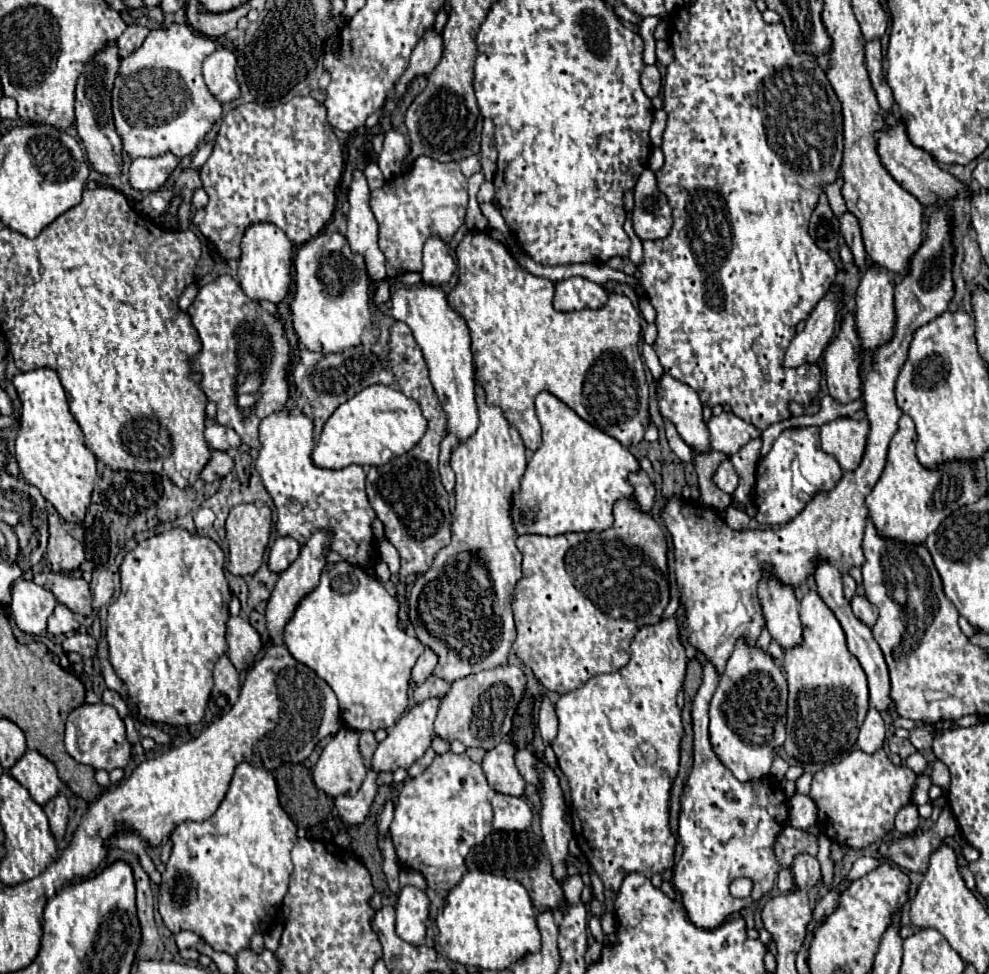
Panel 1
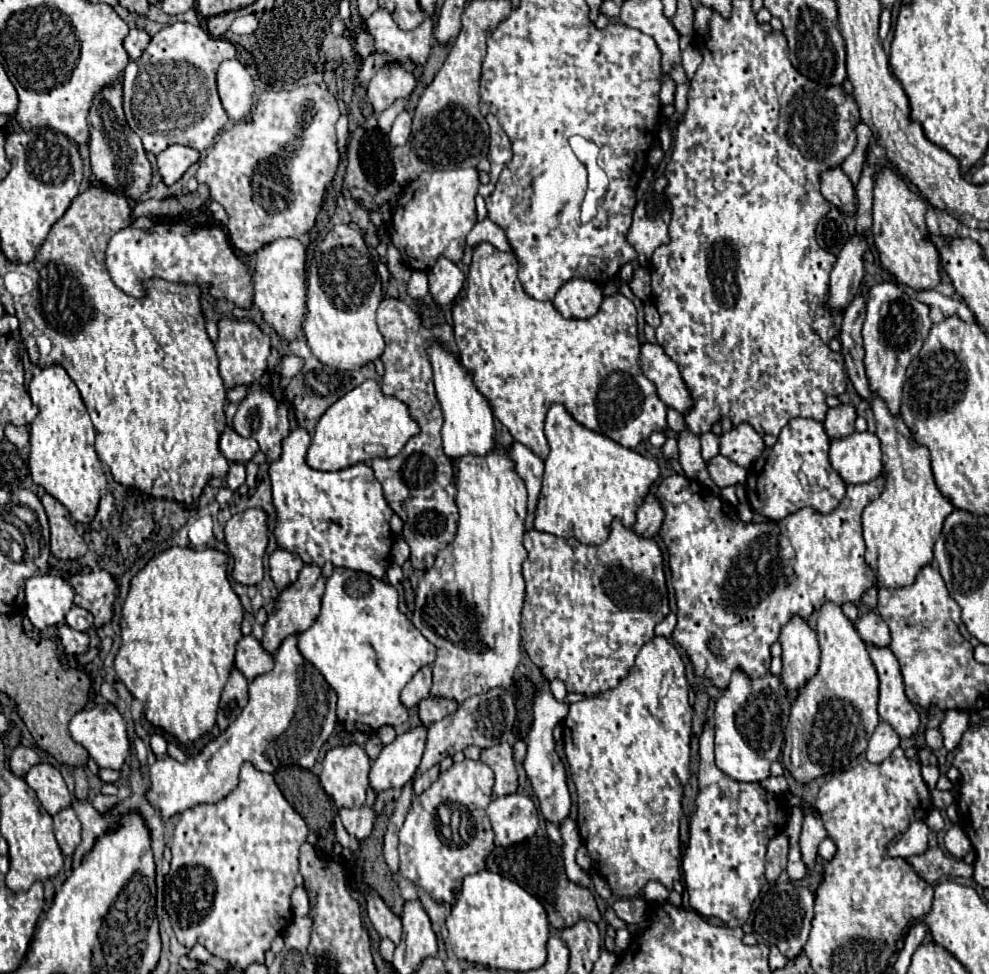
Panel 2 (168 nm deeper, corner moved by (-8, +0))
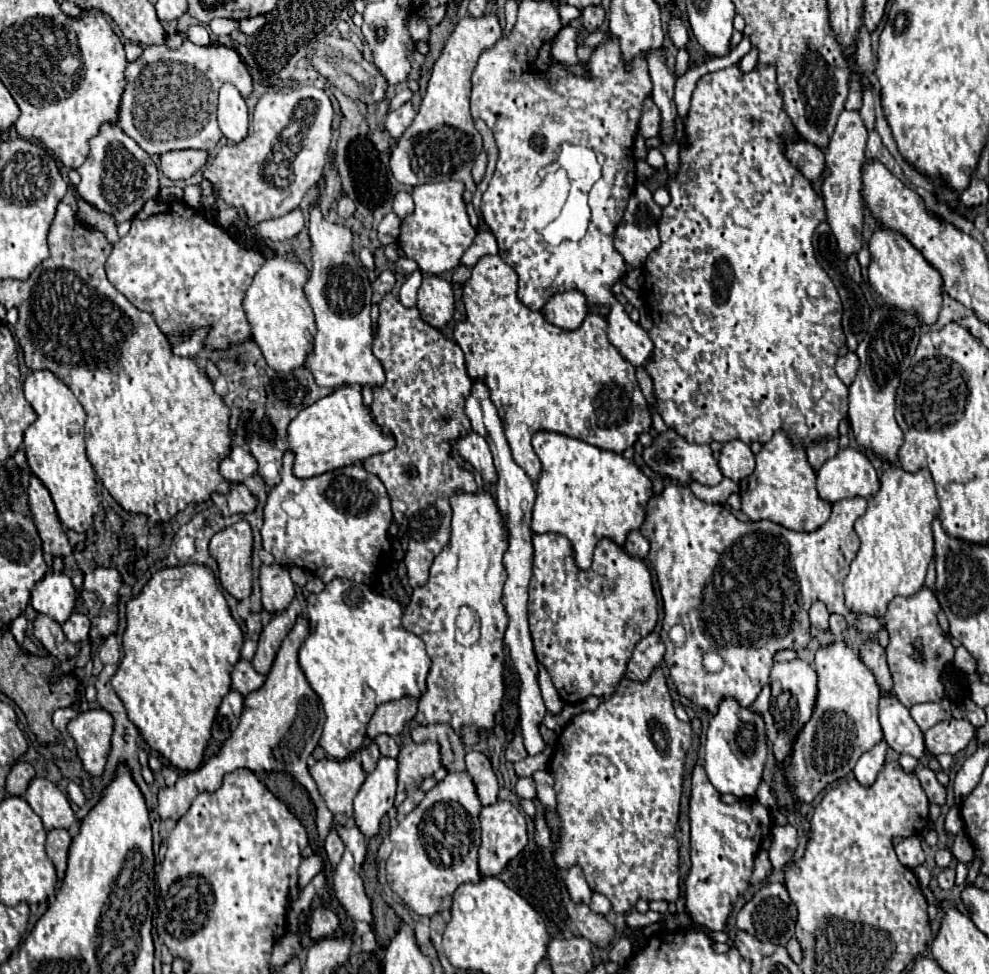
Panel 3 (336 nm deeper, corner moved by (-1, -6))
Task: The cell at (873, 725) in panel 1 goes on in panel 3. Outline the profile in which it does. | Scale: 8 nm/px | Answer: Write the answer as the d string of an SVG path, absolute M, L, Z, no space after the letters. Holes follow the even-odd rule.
M880 741L878 745L874 745L870 751L866 751L866 753L858 759L858 763L856 763L856 767L854 767L854 777L856 777L862 785L872 785L872 783L874 783L880 767L882 767L884 761L886 761L886 749L888 749L886 741Z

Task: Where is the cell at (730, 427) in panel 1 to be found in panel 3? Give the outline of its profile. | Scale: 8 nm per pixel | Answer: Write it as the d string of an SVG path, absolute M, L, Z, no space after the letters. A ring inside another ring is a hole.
M728 441L722 445L720 451L720 469L724 473L724 477L732 479L732 481L742 481L744 477L748 477L754 471L754 453L750 451L750 447L742 441Z

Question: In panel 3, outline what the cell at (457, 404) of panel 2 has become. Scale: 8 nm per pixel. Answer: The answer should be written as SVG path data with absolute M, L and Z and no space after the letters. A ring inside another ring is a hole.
M468 431L468 433L452 439L450 445L464 461L468 461L478 473L482 473L484 481L488 481L488 483L496 481L492 453L490 453L490 447L482 435L478 435L476 431Z

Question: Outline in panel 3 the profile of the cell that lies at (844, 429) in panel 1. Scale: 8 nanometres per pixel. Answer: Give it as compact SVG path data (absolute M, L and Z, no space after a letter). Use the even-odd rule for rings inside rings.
M846 447L846 449L840 449L836 457L828 459L820 469L818 469L818 493L822 499L834 503L834 501L840 501L840 499L848 499L848 497L870 497L878 491L878 473L876 469L872 467L870 459L860 451L860 449L854 449L854 447Z

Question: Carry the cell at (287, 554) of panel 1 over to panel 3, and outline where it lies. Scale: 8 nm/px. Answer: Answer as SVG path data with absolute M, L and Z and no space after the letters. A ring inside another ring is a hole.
M278 563L260 567L260 589L262 589L264 609L270 613L286 609L296 593L288 569Z

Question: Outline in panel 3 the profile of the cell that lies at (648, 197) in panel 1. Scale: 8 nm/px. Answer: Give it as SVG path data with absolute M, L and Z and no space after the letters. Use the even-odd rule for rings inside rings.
M638 183L632 197L628 199L628 207L626 207L626 213L616 229L616 235L614 235L614 245L616 245L616 251L624 257L624 261L634 267L634 269L642 269L644 267L644 261L646 257L658 249L660 245L660 237L658 237L658 223L662 219L662 207L652 199L652 193L642 185Z

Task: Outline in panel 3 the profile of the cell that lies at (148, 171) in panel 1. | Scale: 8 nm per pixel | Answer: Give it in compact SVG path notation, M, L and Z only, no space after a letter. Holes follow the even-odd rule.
M194 149L168 151L160 157L160 171L172 181L188 179L190 175L194 175L198 169L204 167L206 159L208 159L206 151L194 151Z

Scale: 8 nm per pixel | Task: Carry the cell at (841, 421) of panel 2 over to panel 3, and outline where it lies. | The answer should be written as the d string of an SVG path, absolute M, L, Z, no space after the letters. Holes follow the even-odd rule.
M822 439L822 441L814 441L808 449L806 449L806 455L808 455L808 461L814 469L818 469L824 461L828 461L830 457L834 457L838 453L838 439Z

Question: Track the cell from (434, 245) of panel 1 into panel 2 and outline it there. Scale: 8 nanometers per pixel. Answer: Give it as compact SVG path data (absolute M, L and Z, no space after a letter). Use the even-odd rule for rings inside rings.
M441 257L429 271L429 293L433 295L433 301L443 309L453 305L459 291L463 289L463 283L463 271L445 257Z

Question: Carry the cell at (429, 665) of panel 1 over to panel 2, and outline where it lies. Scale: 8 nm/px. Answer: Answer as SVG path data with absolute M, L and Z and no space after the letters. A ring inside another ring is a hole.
M423 667L401 691L401 703L409 709L413 705L419 705L421 699L425 699L425 695L429 695L431 689L431 667Z

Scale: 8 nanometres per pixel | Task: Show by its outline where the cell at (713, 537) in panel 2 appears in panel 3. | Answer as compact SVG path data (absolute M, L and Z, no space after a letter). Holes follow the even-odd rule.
M670 483L660 495L652 497L646 505L646 519L640 531L650 541L648 561L656 571L664 601L664 625L660 631L666 645L664 661L678 693L706 707L710 713L718 711L718 705L726 695L734 697L740 705L750 707L756 701L760 689L768 683L774 653L780 649L798 651L808 645L808 609L814 601L822 601L830 613L846 617L848 627L876 635L882 623L870 615L848 609L844 605L842 591L842 581L846 579L850 563L860 549L858 535L854 533L854 521L866 511L866 507L868 499L864 497L836 501L832 505L830 519L820 529L812 533L798 533L772 521L738 521L728 507L708 505L696 499L692 491L680 483ZM674 625L682 625L686 629L686 643L682 647L676 647L668 637ZM708 649L716 649L724 657L722 671L704 671L702 655Z

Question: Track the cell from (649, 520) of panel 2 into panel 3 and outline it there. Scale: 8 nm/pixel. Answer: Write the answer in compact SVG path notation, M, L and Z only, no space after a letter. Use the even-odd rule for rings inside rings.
M632 531L624 543L624 549L630 553L630 555L636 555L636 557L646 557L648 555L648 539L640 533L640 531Z

